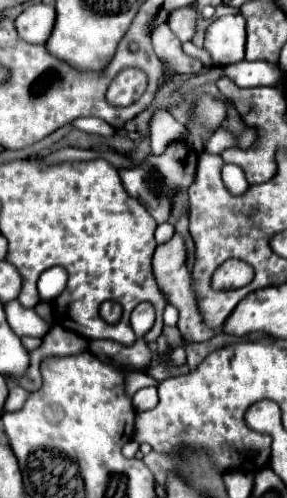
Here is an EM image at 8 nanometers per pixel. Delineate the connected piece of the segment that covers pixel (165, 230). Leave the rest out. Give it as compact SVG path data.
M162 223L162 225L156 227L156 243L158 243L158 245L166 243L172 235L174 235L174 227L172 227L170 223Z

